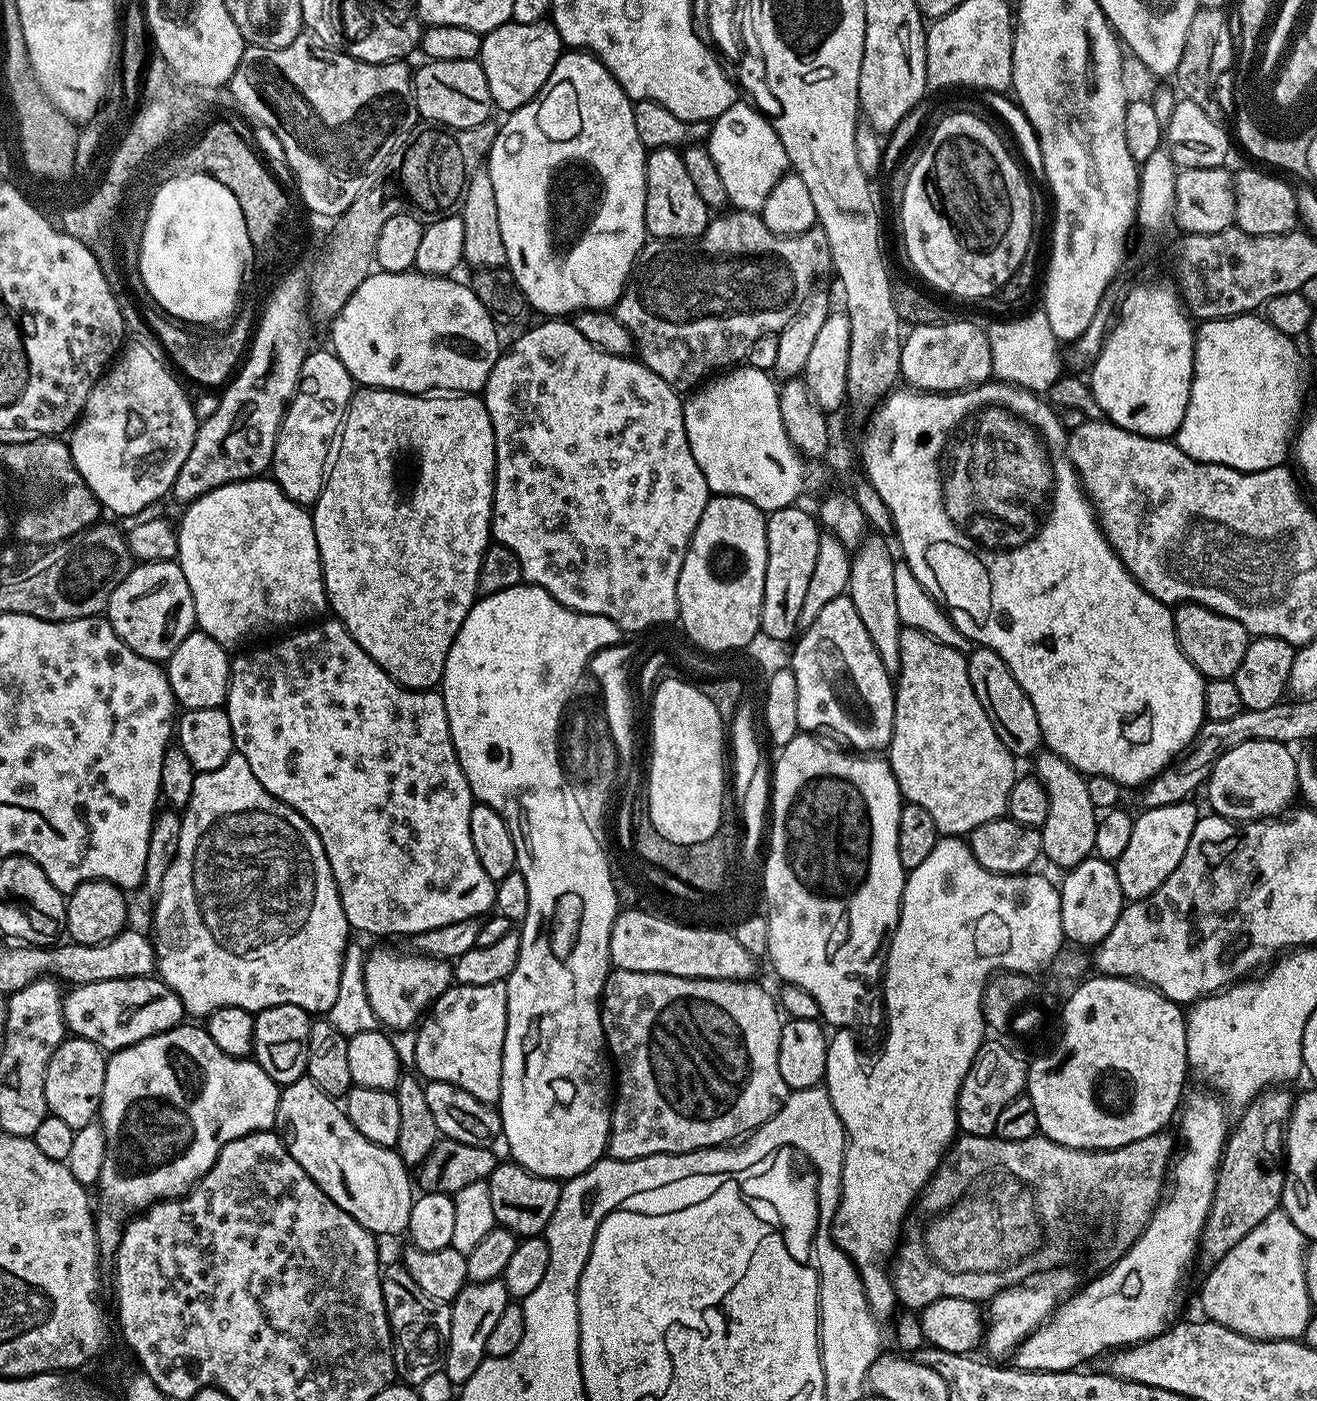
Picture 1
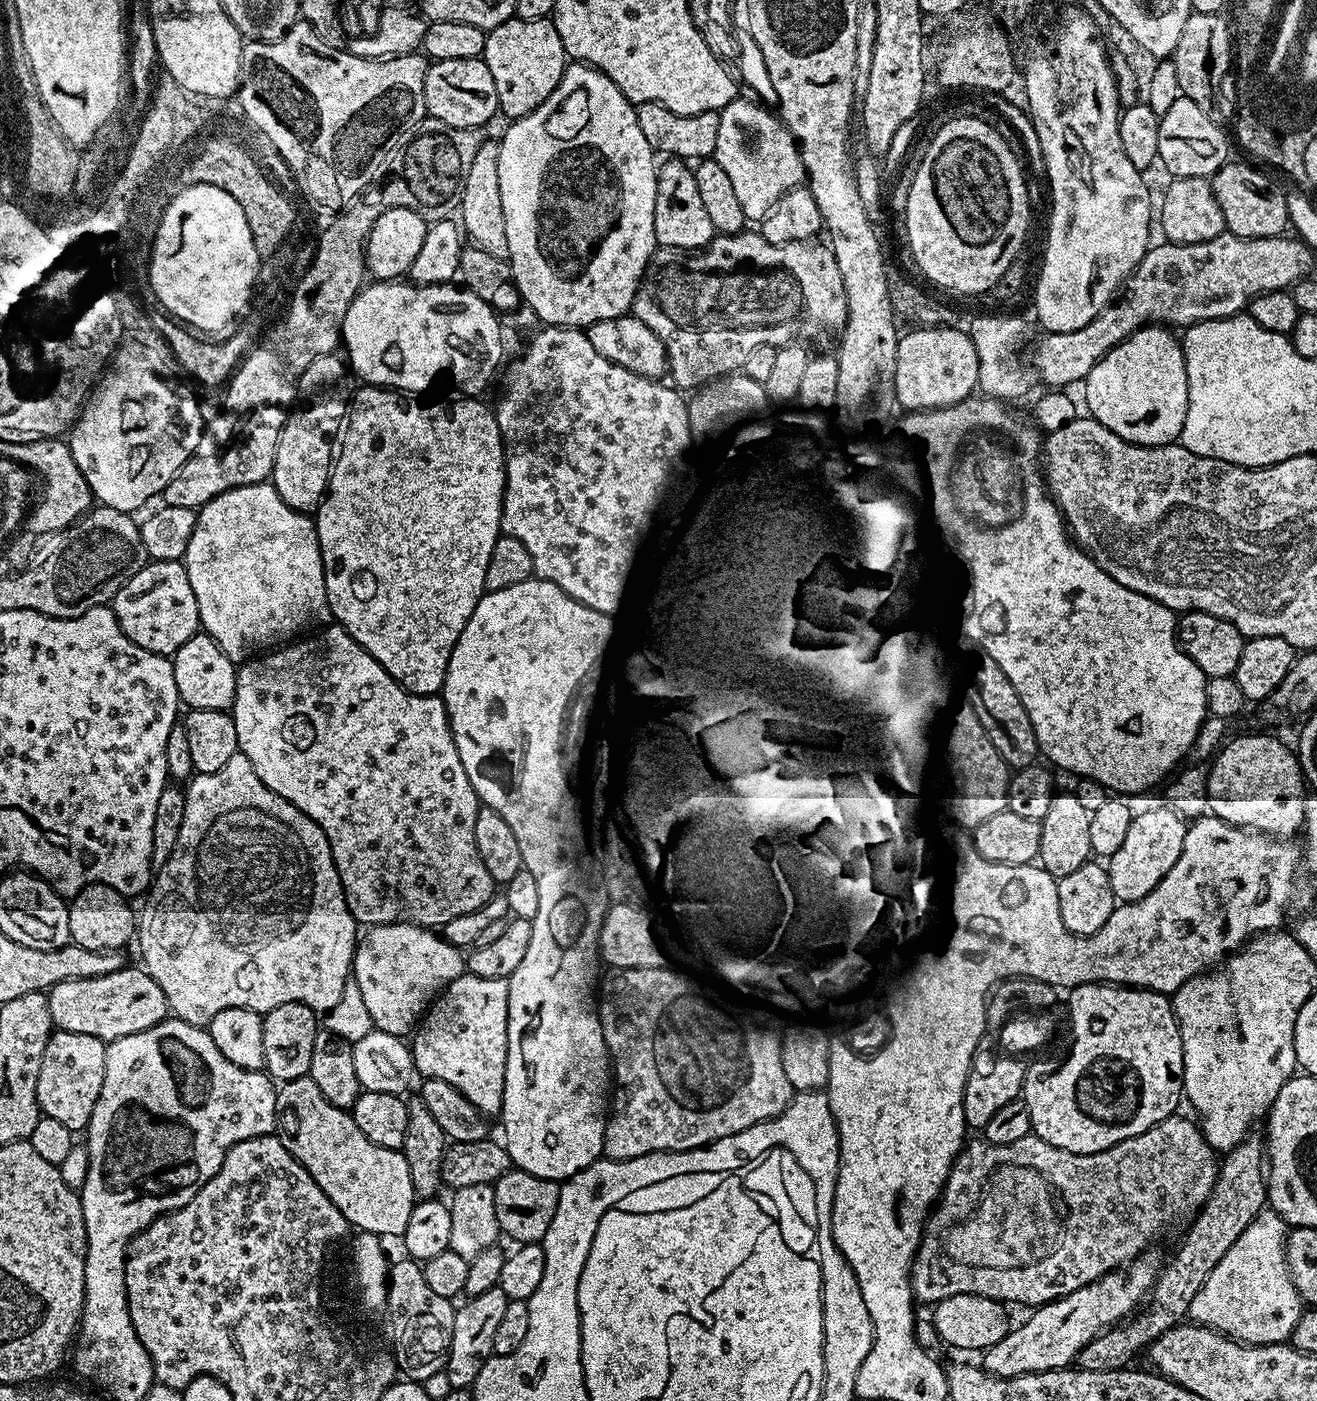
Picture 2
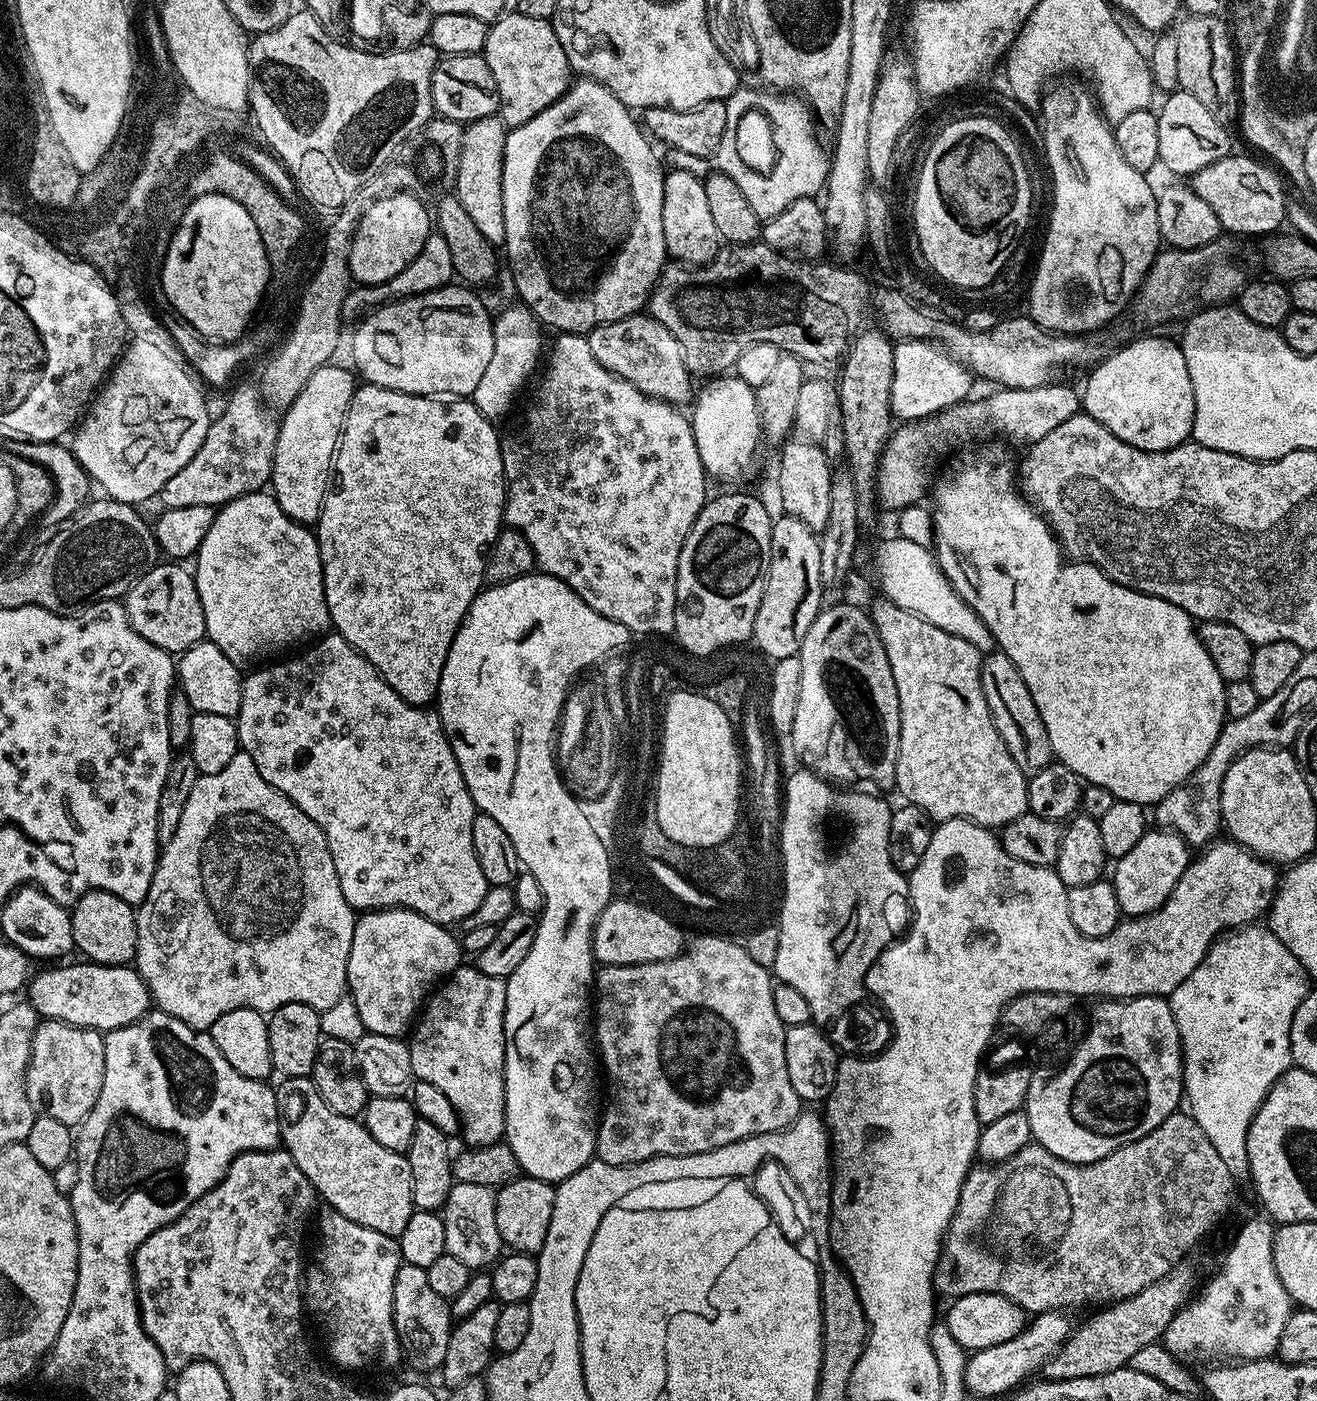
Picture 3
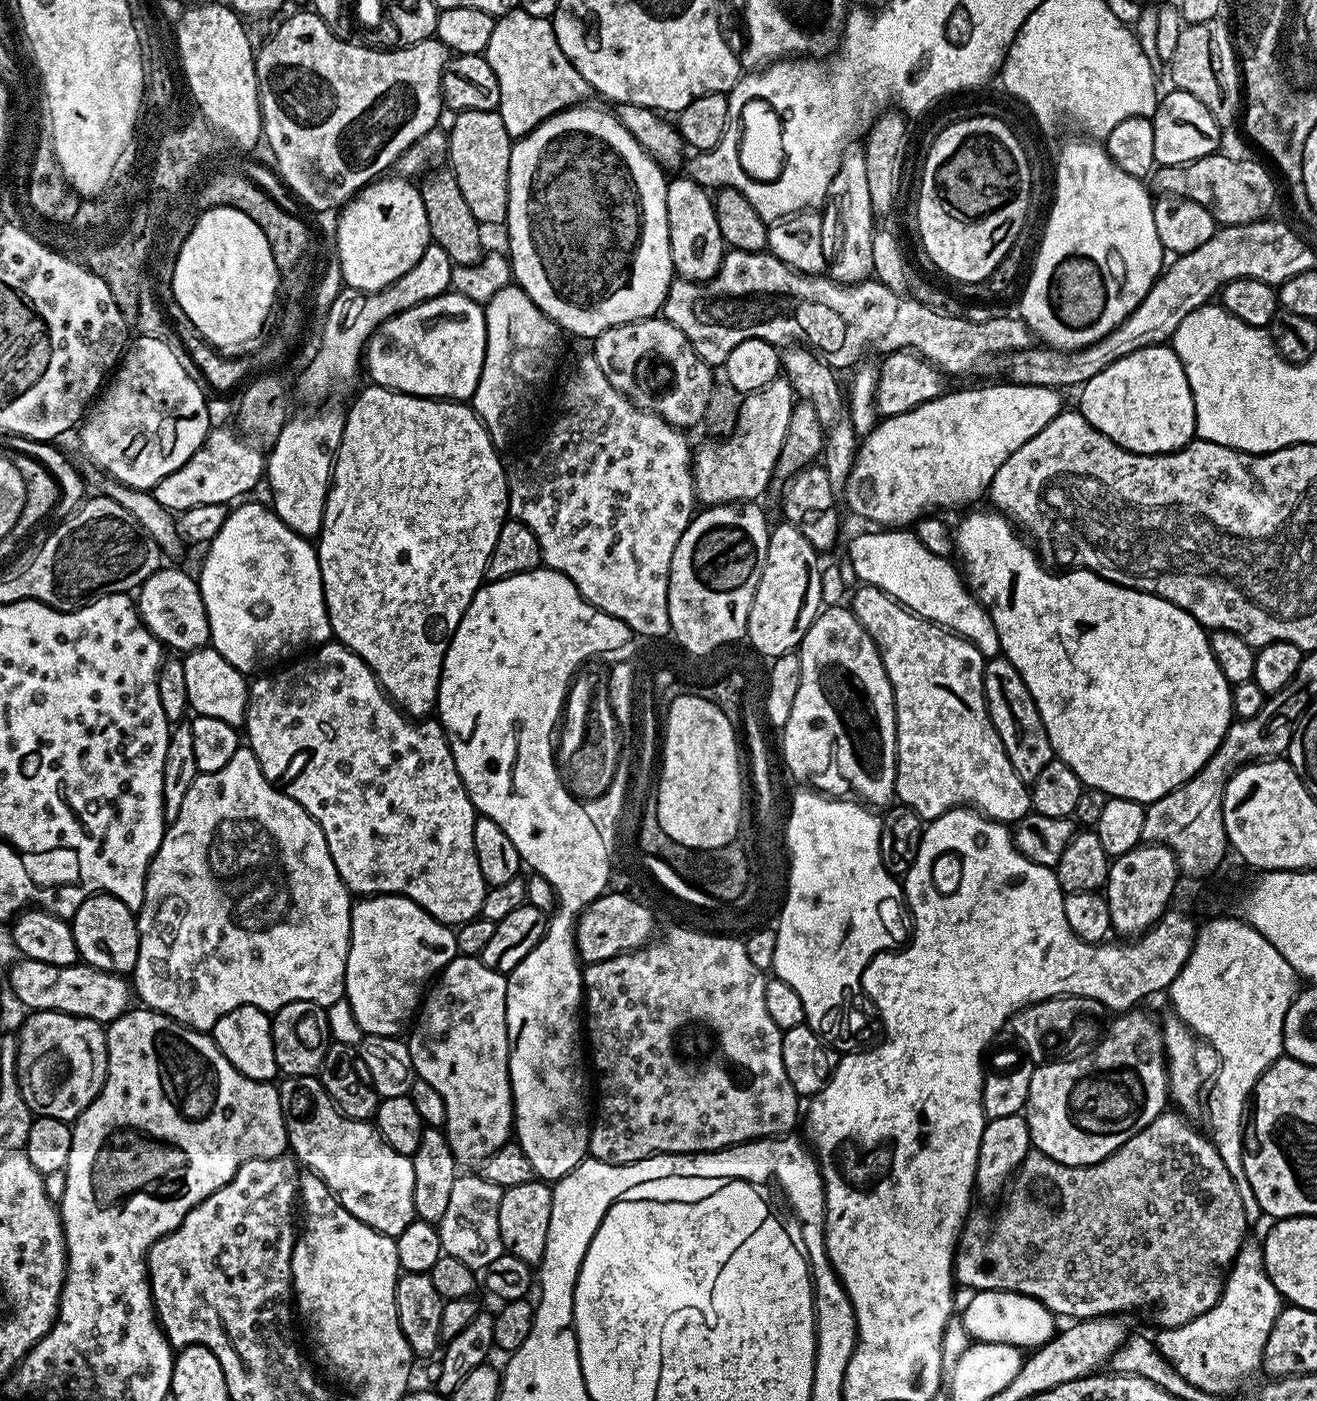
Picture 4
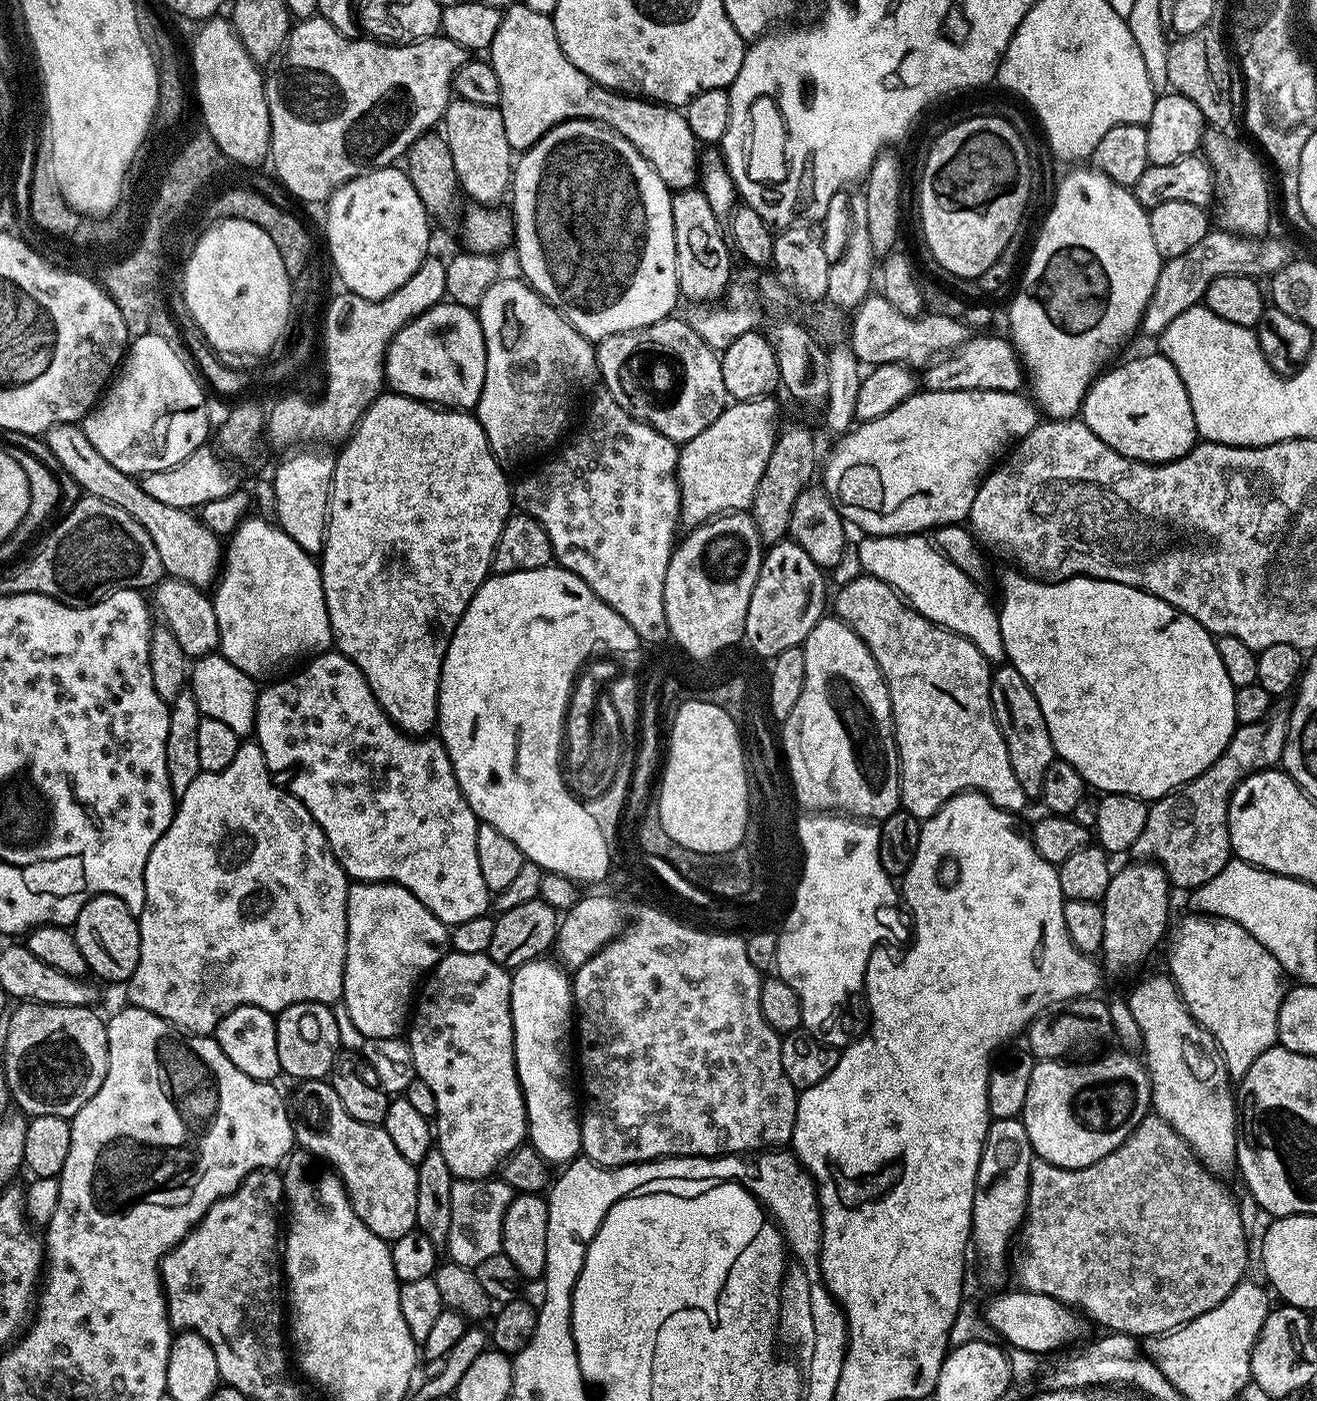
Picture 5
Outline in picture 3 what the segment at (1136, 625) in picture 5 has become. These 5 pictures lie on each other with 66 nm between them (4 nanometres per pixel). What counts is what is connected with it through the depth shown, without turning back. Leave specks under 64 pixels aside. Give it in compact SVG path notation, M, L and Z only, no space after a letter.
M980 460L977 464L964 464L961 468L946 473L937 484L935 481L930 500L931 496L930 517L936 561L953 590L989 628L995 647L1005 652L1010 662L1014 662L1018 674L1022 674L1022 682L1026 682L1026 690L1030 690L1030 698L1034 698L1034 706L1038 706L1042 726L1046 726L1053 757L1059 763L1070 766L1070 770L1074 770L1081 781L1106 786L1106 790L1110 790L1110 794L1114 794L1117 800L1134 802L1141 806L1155 806L1162 798L1166 798L1166 794L1170 794L1170 790L1178 788L1183 780L1190 778L1190 774L1194 774L1194 770L1202 766L1206 754L1210 754L1226 719L1226 682L1218 674L1214 662L1210 662L1210 654L1206 654L1206 648L1202 646L1192 617L1162 598L1148 596L1145 592L1136 592L1114 582L1095 564L1069 562L1062 551L1061 541L1056 539L1049 524L1018 491L1013 465L1011 468L1004 460Z

